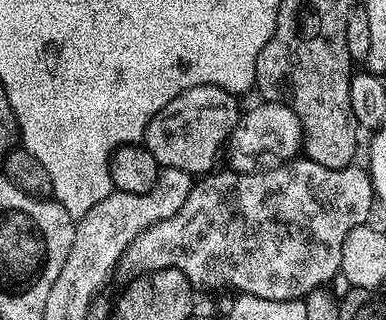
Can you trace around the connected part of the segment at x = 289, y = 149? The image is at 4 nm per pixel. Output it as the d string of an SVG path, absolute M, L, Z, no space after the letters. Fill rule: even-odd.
M264 101L252 110L241 112L240 120L232 128L226 142L227 168L234 173L257 173L270 171L279 165L286 165L301 152L302 138L300 120L292 109L278 101Z

